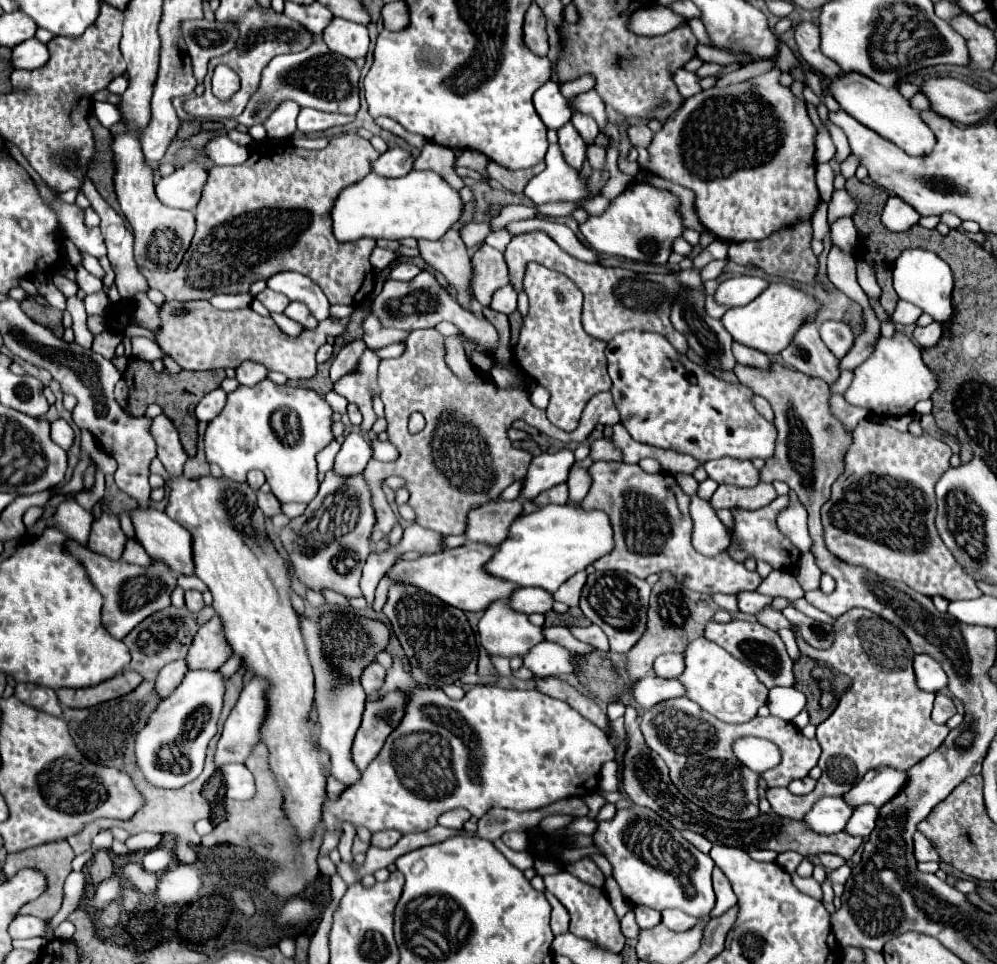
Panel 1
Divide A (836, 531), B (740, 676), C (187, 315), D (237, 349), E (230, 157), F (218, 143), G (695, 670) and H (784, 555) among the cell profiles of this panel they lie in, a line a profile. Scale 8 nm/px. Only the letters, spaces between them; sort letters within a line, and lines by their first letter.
A
B G
C D
E F
H

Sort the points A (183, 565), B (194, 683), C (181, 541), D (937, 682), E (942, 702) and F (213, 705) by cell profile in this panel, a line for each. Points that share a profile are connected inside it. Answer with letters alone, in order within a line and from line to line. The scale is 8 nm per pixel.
A C
B F
D
E

